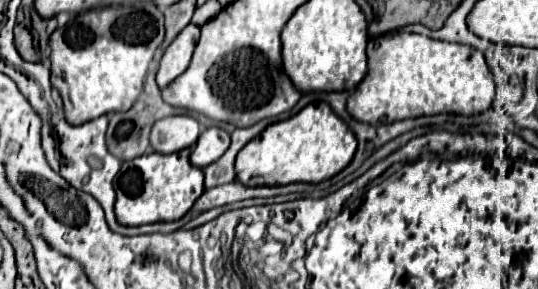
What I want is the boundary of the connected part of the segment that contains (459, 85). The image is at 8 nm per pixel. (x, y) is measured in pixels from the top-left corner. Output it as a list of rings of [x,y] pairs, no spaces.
[[[388,32],[386,36],[378,36],[368,40],[368,70],[358,88],[348,96],[346,110],[358,122],[364,124],[392,124],[404,118],[432,116],[432,114],[464,114],[474,116],[492,106],[496,94],[496,82],[490,74],[488,62],[482,52],[466,44],[454,42],[438,42],[420,34],[410,32]]]

